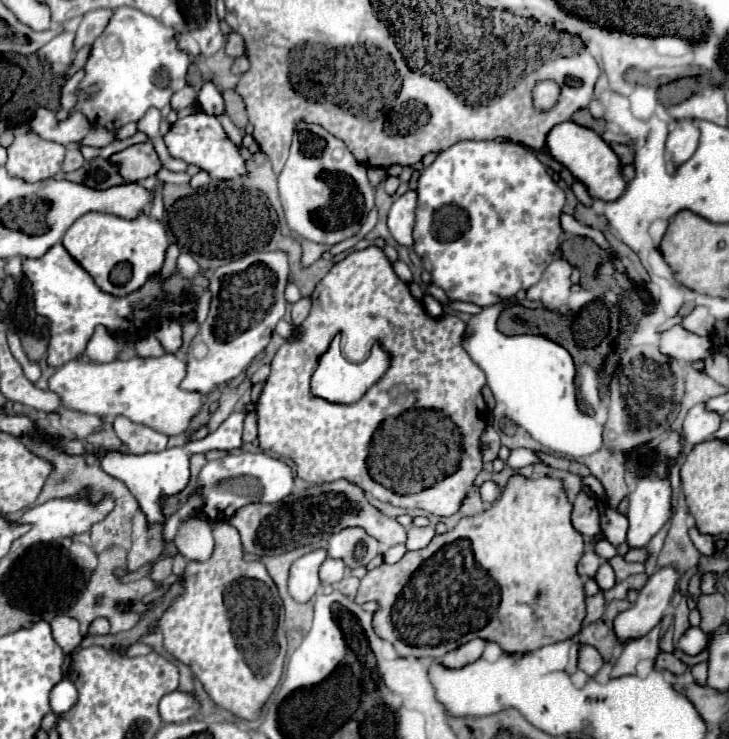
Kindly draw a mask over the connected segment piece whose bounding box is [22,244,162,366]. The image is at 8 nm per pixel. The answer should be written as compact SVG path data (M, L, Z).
M54 244L40 258L24 260L22 272L32 282L36 312L50 320L50 346L48 346L50 366L62 366L74 360L78 354L82 354L86 342L90 340L98 324L104 324L108 330L116 332L124 330L140 332L144 328L144 322L148 322L154 314L154 310L150 310L150 304L162 294L160 276L152 276L144 284L144 288L122 298L102 292L94 284L92 276L88 276L88 272L84 272L84 268L80 268L80 264L72 260L72 256L66 252L62 244Z

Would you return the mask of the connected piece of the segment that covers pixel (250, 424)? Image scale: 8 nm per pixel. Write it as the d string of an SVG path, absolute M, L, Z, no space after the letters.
M248 412L244 418L244 434L242 440L244 442L254 442L258 438L258 428L256 428L256 412Z

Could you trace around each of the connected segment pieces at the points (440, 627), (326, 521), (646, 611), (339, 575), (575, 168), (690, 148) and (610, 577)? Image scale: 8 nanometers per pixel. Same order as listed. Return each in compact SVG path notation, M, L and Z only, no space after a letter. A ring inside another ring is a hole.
M514 474L508 484L504 486L500 498L482 514L470 516L470 518L462 518L452 530L438 534L428 548L424 550L416 550L416 552L406 552L406 556L396 562L396 564L382 564L374 570L370 570L362 582L360 582L360 590L356 596L358 604L364 604L368 600L376 600L380 604L380 610L374 614L374 630L380 638L388 640L396 652L400 656L444 656L446 652L474 640L474 638L484 638L490 642L498 642L502 646L504 652L530 652L530 650L538 650L546 644L554 644L560 640L570 640L574 638L580 628L582 628L582 620L586 616L584 610L584 582L576 572L576 564L580 560L580 556L584 554L584 542L580 532L576 532L576 528L572 528L570 522L570 514L572 514L572 504L568 502L566 492L562 492L562 480L552 478L552 476L538 476L538 478L526 478L522 474ZM488 576L498 584L498 586L488 586ZM492 596L496 602L498 596L498 608L492 610Z
M346 480L310 486L306 490L294 490L288 498L276 504L248 504L240 508L240 512L236 512L232 520L226 522L240 532L244 552L256 556L278 556L298 546L316 544L348 526L364 528L382 546L404 544L408 534L408 530L400 526L394 518L388 518L380 514L374 506L370 506L364 492L356 484L350 484Z
M664 566L648 578L638 594L636 604L630 610L618 614L614 620L614 630L622 642L644 636L660 622L672 600L672 594L676 592L678 580L680 574L672 566Z
M326 558L320 566L320 580L322 584L334 584L340 582L346 576L346 564L336 558Z
M566 120L564 124L556 124L556 128L552 128L552 132L548 132L546 152L554 160L558 160L564 168L568 168L572 172L572 176L586 186L586 190L592 198L612 202L624 194L624 188L628 182L622 176L622 164L620 164L616 152L610 148L610 144L604 142L602 136L598 136L594 130L580 126L572 120Z
M678 120L676 130L670 132L666 140L666 150L670 152L672 164L678 168L688 162L698 148L698 124L692 120Z
M602 562L602 566L598 568L598 574L596 574L594 580L598 582L598 586L600 586L602 590L610 590L610 588L616 584L616 580L614 580L614 570L610 568L608 562Z

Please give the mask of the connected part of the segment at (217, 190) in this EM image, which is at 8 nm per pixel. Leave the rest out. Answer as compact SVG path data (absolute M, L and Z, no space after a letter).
M242 180L226 184L214 184L204 188L190 188L190 184L166 184L164 186L164 208L172 234L180 252L192 252L204 270L214 270L222 262L230 262L236 256L258 250L284 250L288 254L290 266L296 270L296 284L302 296L310 296L314 286L332 268L328 260L316 260L312 266L302 268L302 246L290 236L282 236L276 212L270 208L268 198L260 190L246 188Z

